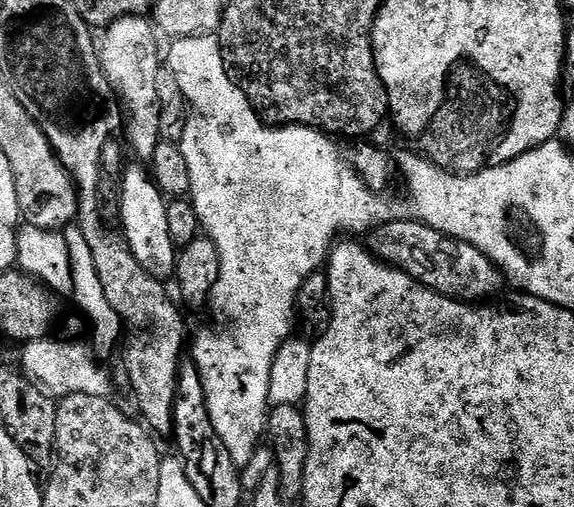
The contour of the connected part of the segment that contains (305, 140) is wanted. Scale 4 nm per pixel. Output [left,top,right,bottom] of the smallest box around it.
[167,35,395,469]

